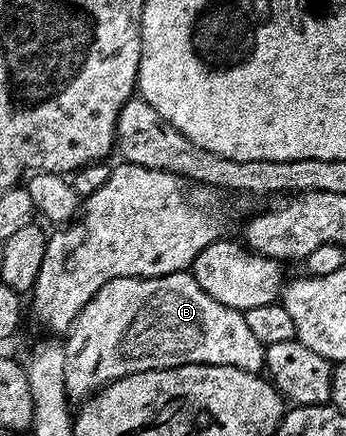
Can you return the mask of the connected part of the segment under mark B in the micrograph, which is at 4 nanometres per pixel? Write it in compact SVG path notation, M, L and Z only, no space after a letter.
M190 272L166 274L160 278L118 278L105 284L95 293L93 300L89 300L89 304L85 304L85 308L77 316L77 320L71 324L70 331L65 338L65 349L67 352L67 392L72 399L79 398L78 400L90 398L92 394L102 390L108 382L116 382L126 374L136 374L146 370L164 370L165 368L200 362L201 364L217 364L218 366L236 366L250 374L259 374L265 366L265 348L261 344L261 340L257 340L257 336L253 336L253 331L245 325L243 311L234 310L213 300L213 296L209 296L209 292L205 292L201 288L201 284L197 284L195 275Z

